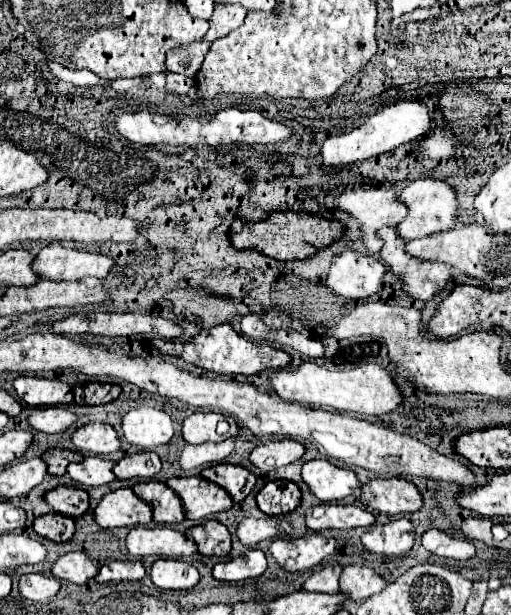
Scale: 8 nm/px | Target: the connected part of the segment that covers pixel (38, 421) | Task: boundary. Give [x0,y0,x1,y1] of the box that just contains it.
[29,406,77,434]

